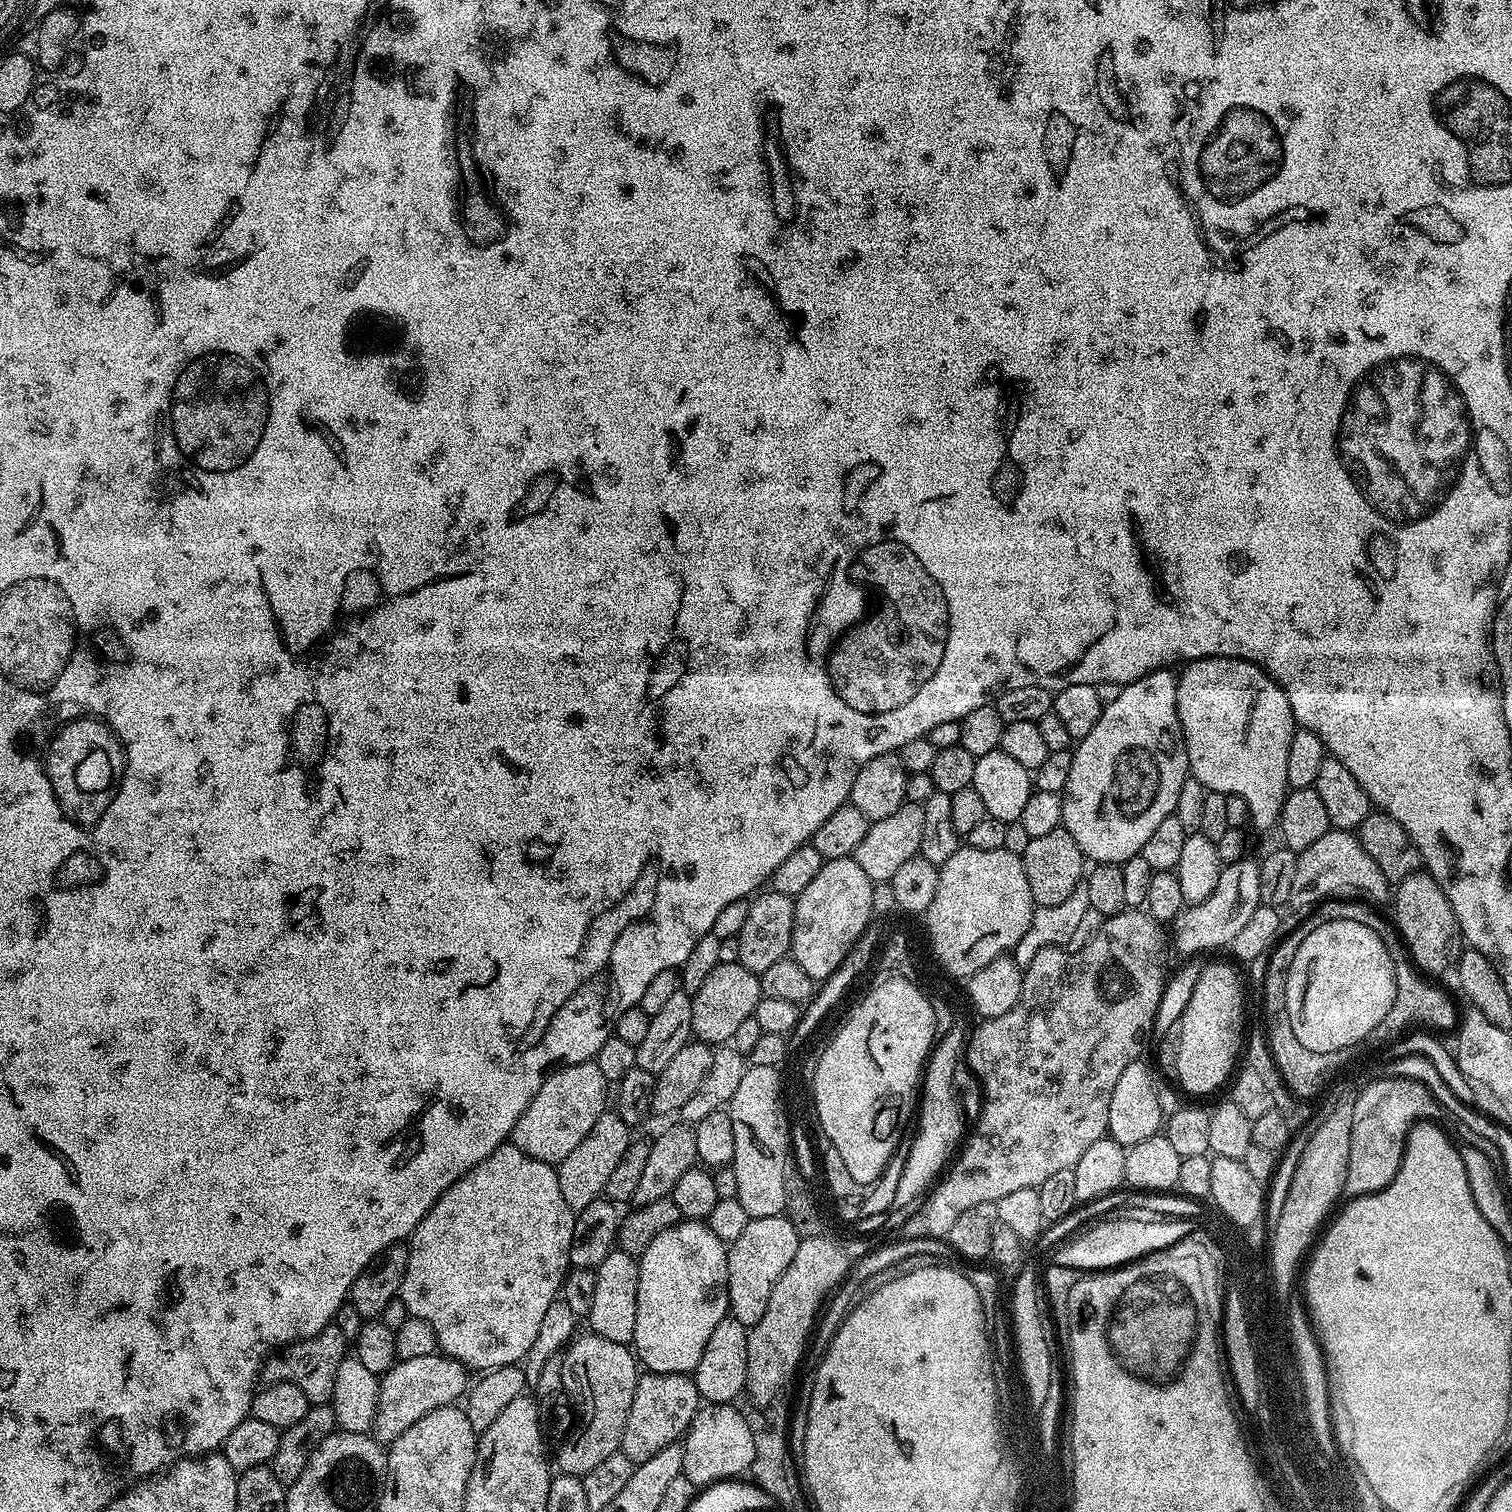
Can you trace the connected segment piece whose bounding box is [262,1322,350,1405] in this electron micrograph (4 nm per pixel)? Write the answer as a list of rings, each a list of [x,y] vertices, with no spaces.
[[[335,1322],[328,1325],[316,1336],[287,1345],[279,1354],[265,1363],[262,1376],[268,1384],[290,1382],[306,1394],[309,1405],[327,1404],[334,1394],[334,1378],[338,1378],[338,1366],[349,1355],[350,1342]]]

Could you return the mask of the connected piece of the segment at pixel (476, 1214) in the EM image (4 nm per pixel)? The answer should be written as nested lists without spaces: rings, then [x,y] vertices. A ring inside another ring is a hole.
[[[510,1142],[500,1145],[494,1154],[490,1154],[478,1166],[474,1166],[458,1182],[454,1182],[434,1202],[434,1206],[418,1222],[418,1226],[412,1231],[407,1241],[408,1261],[406,1262],[406,1278],[402,1278],[402,1286],[398,1299],[406,1302],[406,1310],[409,1316],[417,1316],[430,1326],[434,1326],[434,1332],[440,1343],[439,1351],[445,1356],[452,1356],[469,1369],[491,1370],[505,1368],[508,1364],[519,1365],[528,1355],[530,1346],[534,1346],[534,1338],[542,1327],[542,1318],[546,1310],[558,1299],[562,1292],[565,1276],[570,1271],[568,1259],[570,1258],[570,1242],[574,1238],[574,1226],[576,1225],[576,1213],[570,1206],[566,1206],[566,1198],[562,1198],[562,1189],[558,1187],[558,1174],[551,1164],[542,1162],[538,1158],[530,1158],[518,1146]]]

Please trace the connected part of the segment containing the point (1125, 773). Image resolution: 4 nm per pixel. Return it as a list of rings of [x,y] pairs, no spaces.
[[[1162,667],[1126,684],[1116,701],[1105,704],[1098,722],[1094,722],[1094,730],[1075,745],[1070,782],[1066,782],[1062,793],[1062,826],[1078,842],[1089,861],[1123,865],[1131,856],[1139,856],[1162,818],[1175,813],[1182,782],[1190,776],[1184,731],[1178,718],[1177,679],[1175,671]]]

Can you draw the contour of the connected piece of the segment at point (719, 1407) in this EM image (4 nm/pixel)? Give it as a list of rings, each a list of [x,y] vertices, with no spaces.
[[[705,1403],[701,1406],[696,1411],[695,1418],[692,1419],[692,1425],[684,1433],[682,1443],[684,1446],[684,1457],[682,1458],[684,1471],[682,1475],[690,1478],[690,1482],[694,1482],[697,1489],[700,1490],[723,1480],[743,1477],[751,1469],[754,1462],[754,1434],[749,1417],[744,1417],[732,1404]]]

